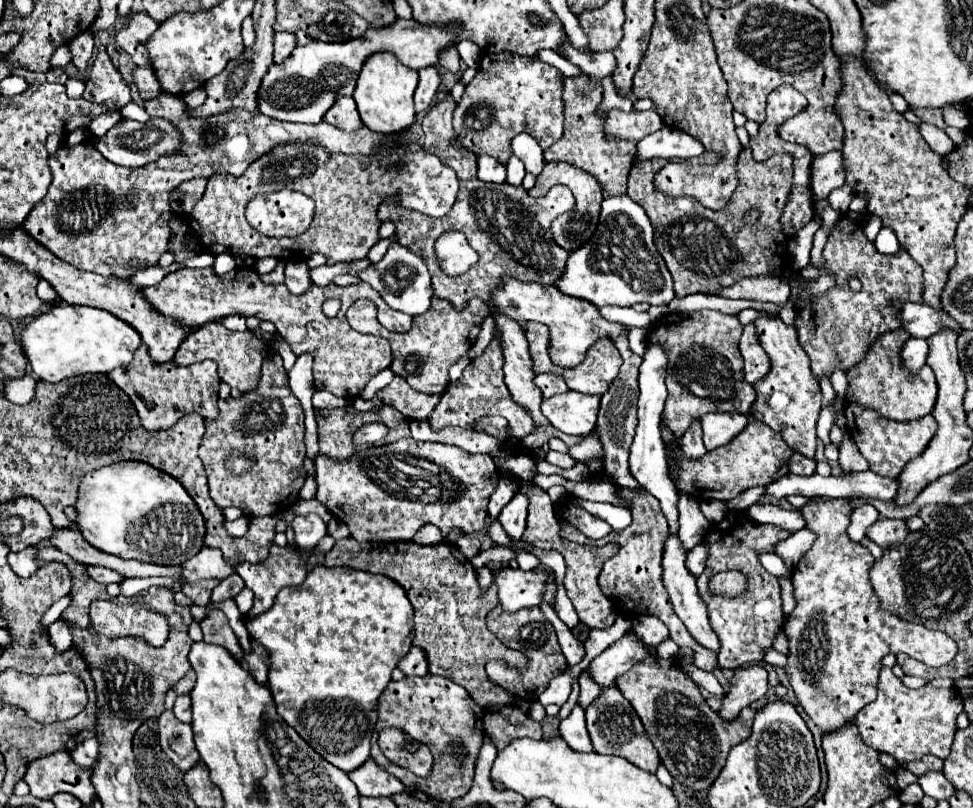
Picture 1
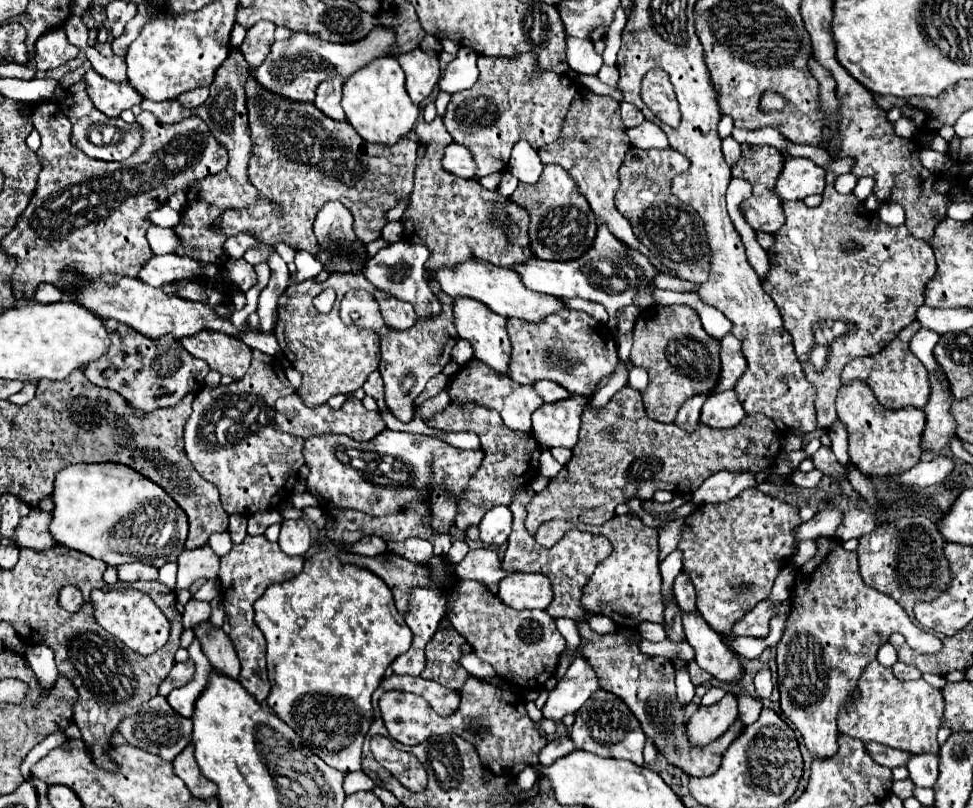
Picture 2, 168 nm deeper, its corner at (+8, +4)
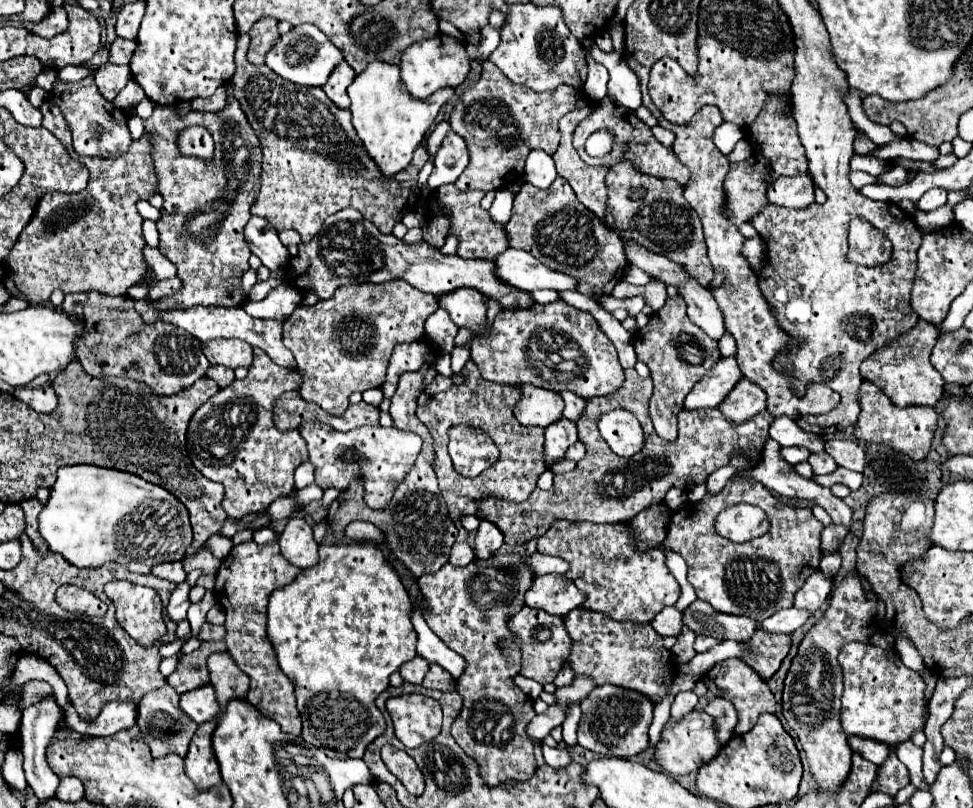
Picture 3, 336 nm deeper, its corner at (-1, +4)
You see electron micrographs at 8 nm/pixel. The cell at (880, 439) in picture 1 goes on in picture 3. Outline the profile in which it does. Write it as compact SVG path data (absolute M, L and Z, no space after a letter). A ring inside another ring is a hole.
M864 381L860 391L858 391L858 403L860 403L860 415L854 425L854 435L858 441L864 443L874 443L874 445L886 445L914 461L926 459L934 431L938 425L938 413L932 407L920 407L920 405L910 405L910 407L896 407L882 391L878 385L872 381Z

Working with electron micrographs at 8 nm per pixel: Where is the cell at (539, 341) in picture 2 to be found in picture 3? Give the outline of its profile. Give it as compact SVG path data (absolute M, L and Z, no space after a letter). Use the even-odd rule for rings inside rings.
M564 301L524 311L500 311L492 323L490 339L474 339L472 361L488 381L502 385L532 383L556 393L568 389L584 399L610 395L624 383L616 347L596 319Z

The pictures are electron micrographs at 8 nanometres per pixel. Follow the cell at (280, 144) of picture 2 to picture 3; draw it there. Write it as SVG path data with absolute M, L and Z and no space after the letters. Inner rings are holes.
M240 33L232 83L234 97L246 111L264 153L262 187L252 215L268 219L276 231L294 229L302 235L302 243L310 243L328 215L342 207L358 207L380 233L390 235L404 213L416 207L418 173L428 159L426 149L418 147L406 169L394 177L384 177L358 139L348 109L334 107L320 87L298 87L278 79L266 65L252 65L246 59L248 47L250 37Z

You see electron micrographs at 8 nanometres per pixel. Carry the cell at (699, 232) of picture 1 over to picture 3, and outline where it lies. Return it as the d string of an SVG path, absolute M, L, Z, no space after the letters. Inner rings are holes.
M620 161L612 165L606 185L610 191L606 207L608 227L618 229L626 239L634 239L654 253L666 255L668 259L680 263L698 279L702 287L710 287L714 271L706 255L702 221L698 213L686 203L682 195L682 185L678 181L644 175L642 171L636 171L636 165L632 161Z

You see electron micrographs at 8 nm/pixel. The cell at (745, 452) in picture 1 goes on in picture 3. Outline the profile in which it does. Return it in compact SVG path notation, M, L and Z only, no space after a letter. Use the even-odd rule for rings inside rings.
M626 369L624 373L624 385L614 395L586 401L586 411L578 421L578 439L586 445L586 455L582 461L578 461L574 471L554 477L552 493L536 487L526 503L506 503L504 499L486 499L486 503L482 503L482 515L478 517L496 523L498 529L502 529L502 533L506 535L504 541L510 547L542 537L550 523L556 519L568 519L574 523L628 523L646 507L662 503L670 487L678 487L684 491L694 489L698 483L704 483L712 471L728 465L730 459L740 451L752 461L760 459L764 445L770 439L768 429L774 421L768 411L758 413L750 423L744 423L742 427L734 427L732 423L726 423L726 419L722 419L722 413L718 409L682 409L678 439L664 441L653 429L647 410L653 393L653 381L649 380L650 377L640 377L634 369ZM612 409L626 409L634 413L634 417L638 417L640 425L644 427L644 447L632 457L614 455L614 451L600 437L598 419ZM748 427L754 427L754 433L752 429L748 431Z

